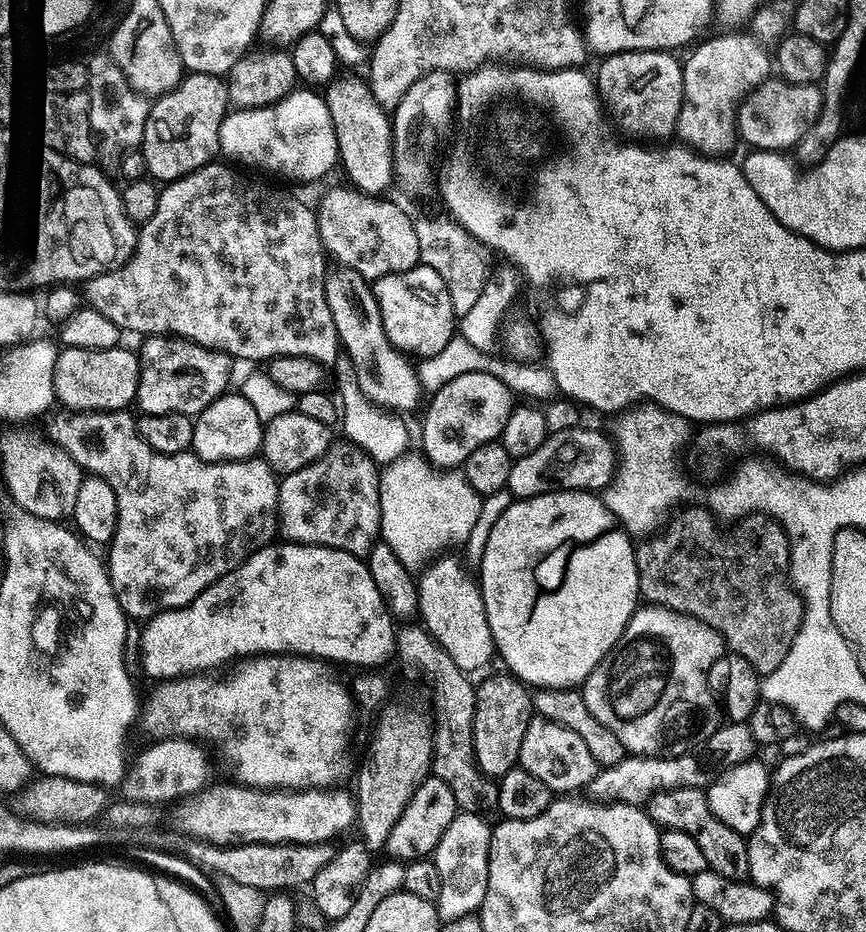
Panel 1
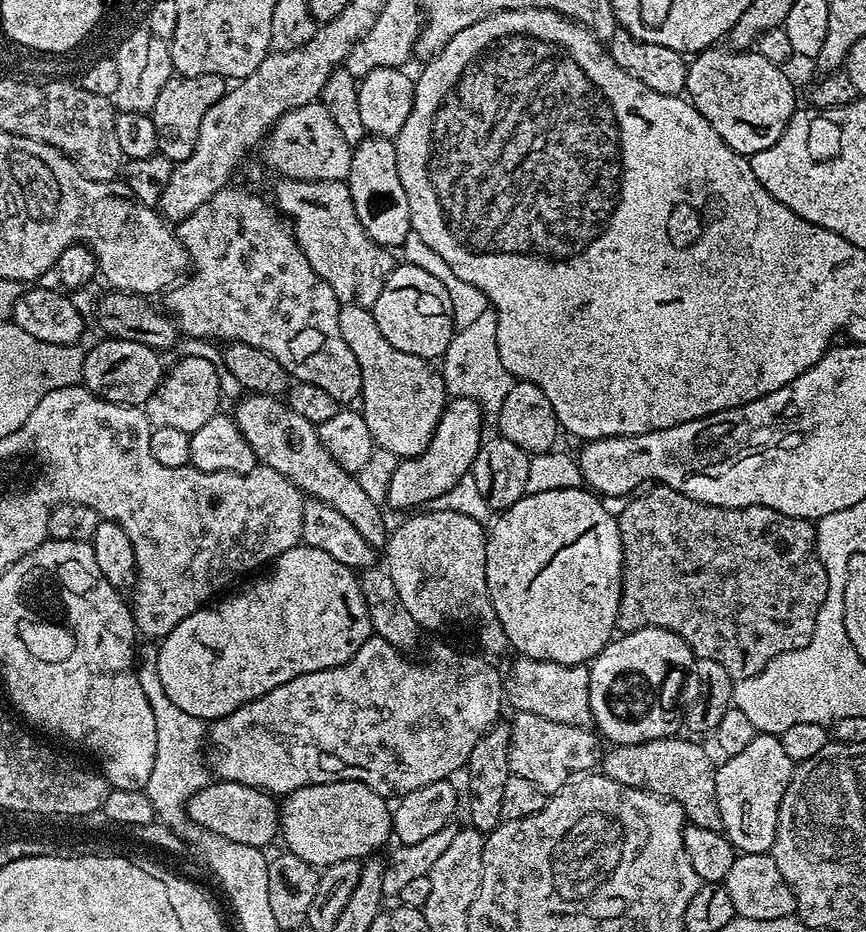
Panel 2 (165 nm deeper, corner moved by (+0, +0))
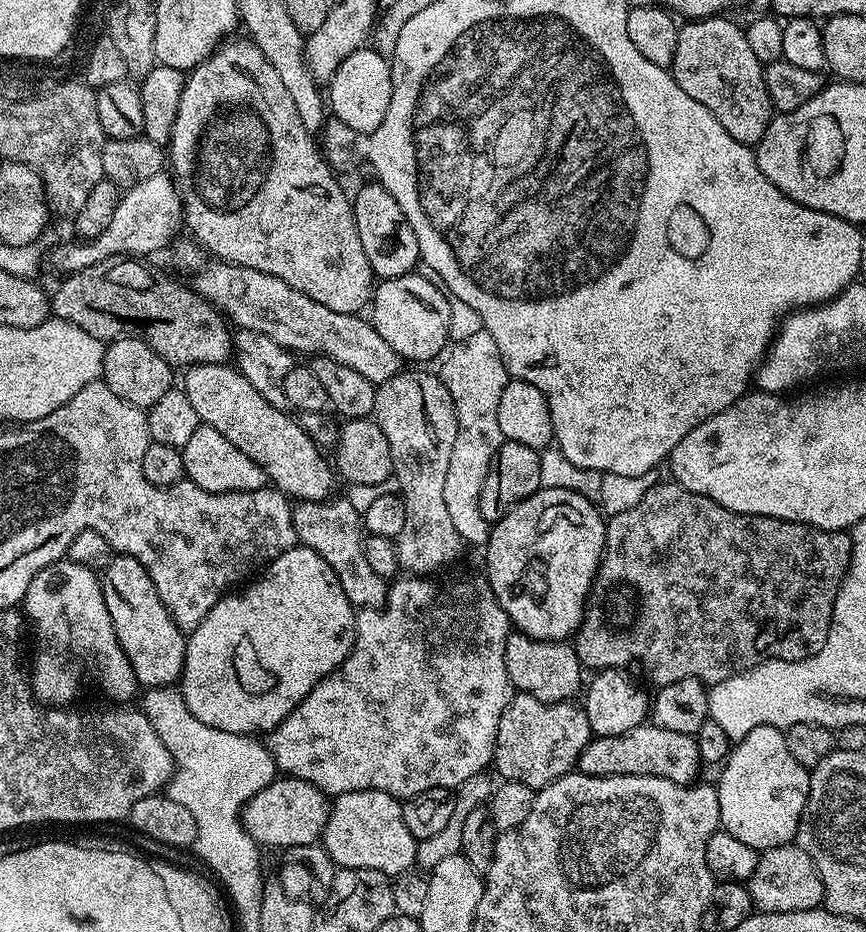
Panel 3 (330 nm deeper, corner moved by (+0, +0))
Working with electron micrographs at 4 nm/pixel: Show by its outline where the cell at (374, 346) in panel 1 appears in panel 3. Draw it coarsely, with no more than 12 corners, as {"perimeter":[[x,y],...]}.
{"perimeter":[[435,373],[377,387],[405,522],[400,568],[432,574],[462,549],[446,511],[457,437]]}

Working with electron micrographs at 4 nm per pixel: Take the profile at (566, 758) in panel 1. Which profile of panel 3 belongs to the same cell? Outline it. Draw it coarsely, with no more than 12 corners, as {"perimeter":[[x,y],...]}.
{"perimeter":[[516,694],[494,768],[539,790],[593,736],[579,703]]}

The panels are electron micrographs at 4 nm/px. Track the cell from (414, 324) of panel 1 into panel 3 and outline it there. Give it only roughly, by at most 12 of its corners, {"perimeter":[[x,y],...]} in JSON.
{"perimeter":[[381,279],[370,322],[405,362],[450,344],[453,301],[435,279]]}

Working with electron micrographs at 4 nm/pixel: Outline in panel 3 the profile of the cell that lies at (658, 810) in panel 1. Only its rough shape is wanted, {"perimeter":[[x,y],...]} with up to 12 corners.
{"perimeter":[[645,722],[596,736],[578,758],[587,776],[657,776],[691,784],[695,736]]}

